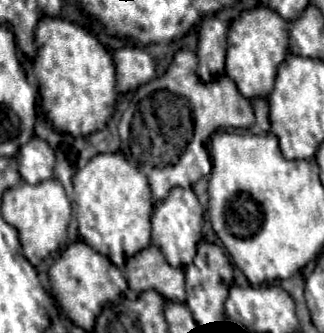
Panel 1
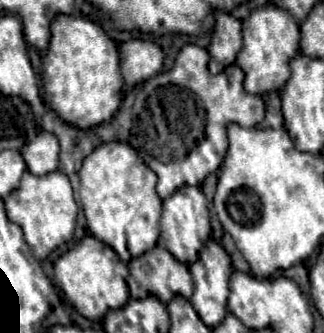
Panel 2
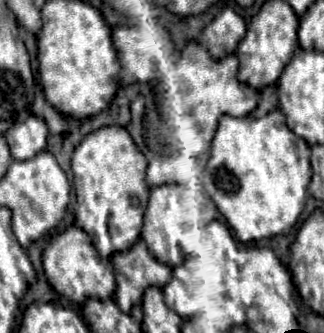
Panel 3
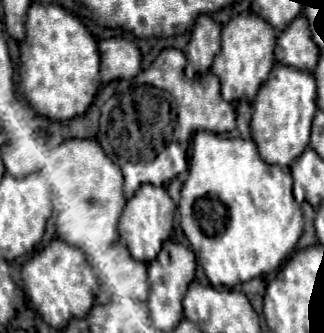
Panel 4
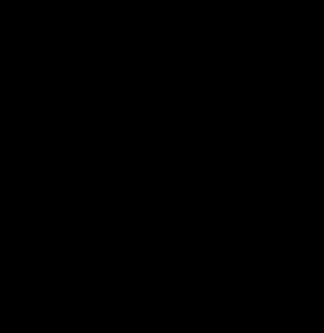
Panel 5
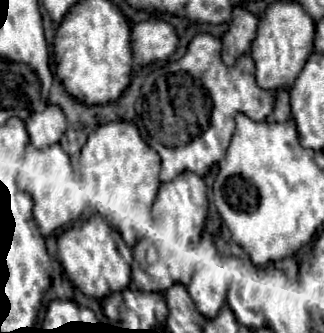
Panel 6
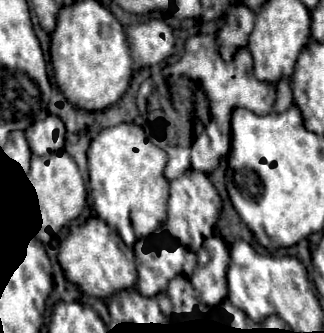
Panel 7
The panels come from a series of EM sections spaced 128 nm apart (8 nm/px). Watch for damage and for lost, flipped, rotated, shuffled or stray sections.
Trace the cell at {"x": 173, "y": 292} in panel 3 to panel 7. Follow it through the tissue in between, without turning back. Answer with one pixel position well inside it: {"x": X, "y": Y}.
{"x": 210, "y": 279}

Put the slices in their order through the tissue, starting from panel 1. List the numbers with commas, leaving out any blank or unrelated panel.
1, 4, 2, 6, 7, 3

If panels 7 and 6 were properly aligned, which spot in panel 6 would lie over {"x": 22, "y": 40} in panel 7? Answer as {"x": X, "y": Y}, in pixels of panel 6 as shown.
{"x": 27, "y": 30}

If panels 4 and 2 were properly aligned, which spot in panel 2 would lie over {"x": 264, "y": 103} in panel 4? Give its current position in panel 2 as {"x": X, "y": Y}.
{"x": 289, "y": 90}

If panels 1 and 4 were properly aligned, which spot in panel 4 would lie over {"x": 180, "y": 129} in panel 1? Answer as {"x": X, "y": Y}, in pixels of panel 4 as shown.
{"x": 158, "y": 124}

